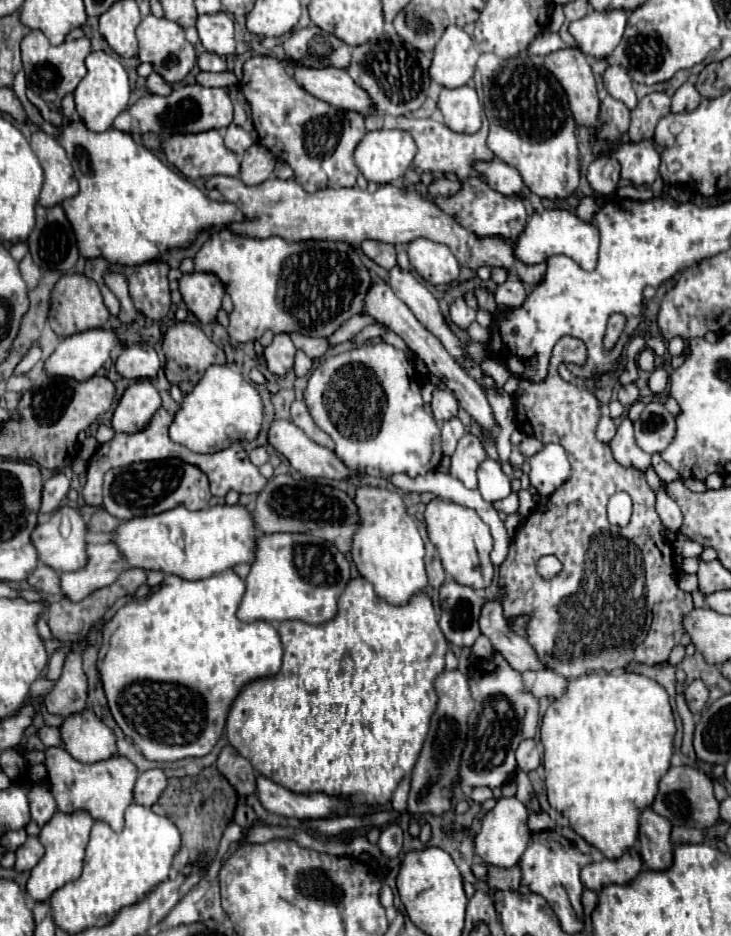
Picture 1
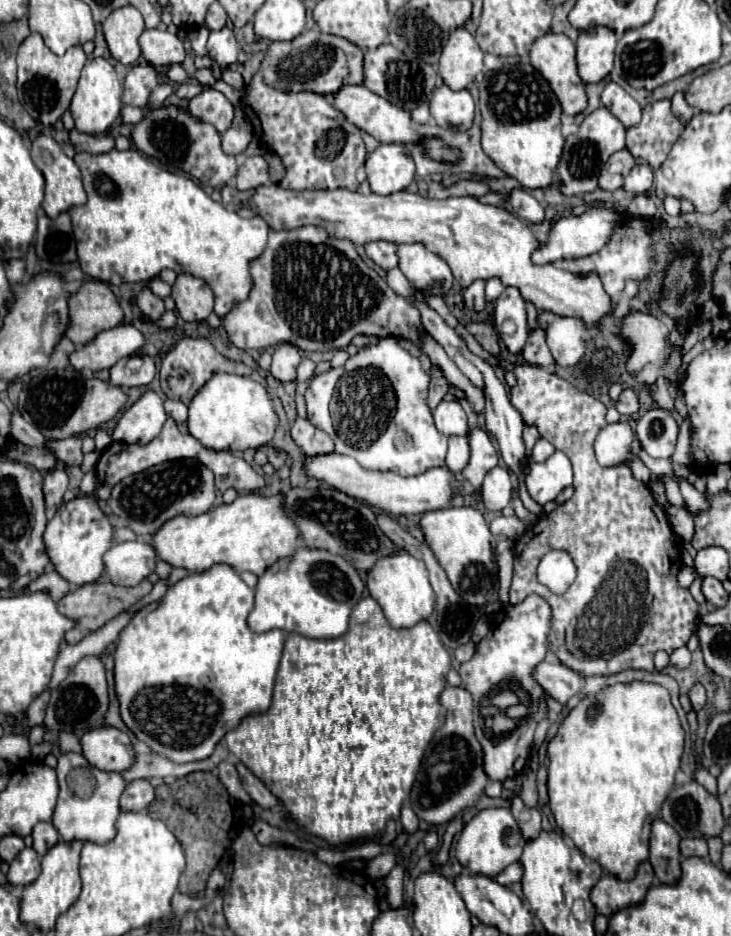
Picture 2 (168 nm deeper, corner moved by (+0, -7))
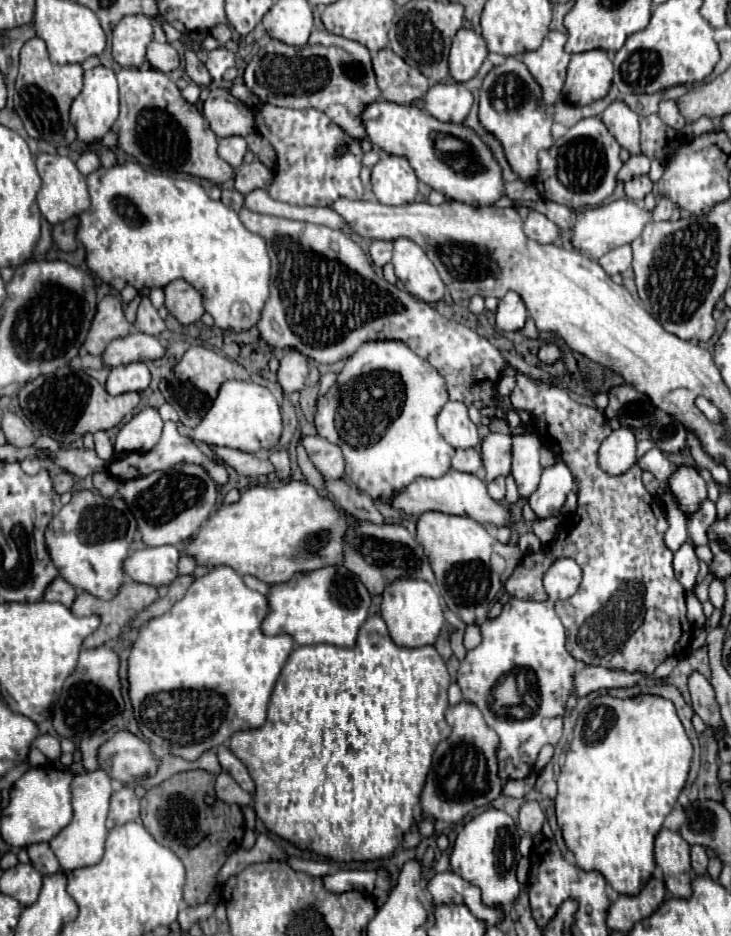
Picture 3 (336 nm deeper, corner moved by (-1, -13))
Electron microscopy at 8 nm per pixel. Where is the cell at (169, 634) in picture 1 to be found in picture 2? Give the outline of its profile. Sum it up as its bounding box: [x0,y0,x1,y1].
[115,564,285,762]

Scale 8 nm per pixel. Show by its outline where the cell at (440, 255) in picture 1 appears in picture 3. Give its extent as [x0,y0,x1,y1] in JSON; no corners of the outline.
[392,238,446,302]

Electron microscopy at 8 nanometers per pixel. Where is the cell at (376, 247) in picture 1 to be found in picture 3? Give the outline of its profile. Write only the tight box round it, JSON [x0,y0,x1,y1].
[370,240,392,266]

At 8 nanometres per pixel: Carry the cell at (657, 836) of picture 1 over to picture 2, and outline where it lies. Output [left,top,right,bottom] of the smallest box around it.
[649,818,681,884]

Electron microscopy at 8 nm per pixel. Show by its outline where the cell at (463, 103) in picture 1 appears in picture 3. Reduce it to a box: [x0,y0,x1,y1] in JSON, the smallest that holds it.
[426,84,472,124]

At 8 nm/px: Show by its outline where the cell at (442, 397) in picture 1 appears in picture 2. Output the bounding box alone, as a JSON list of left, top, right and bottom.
[433,400,467,436]

